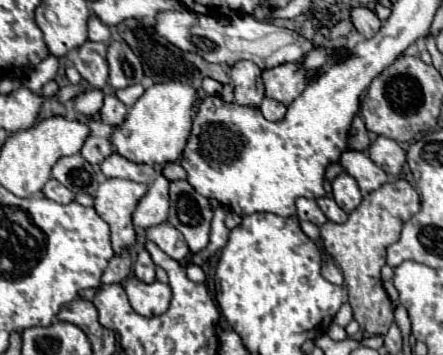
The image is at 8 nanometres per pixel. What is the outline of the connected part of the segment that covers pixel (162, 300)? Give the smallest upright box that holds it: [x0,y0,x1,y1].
[126,276,172,316]

